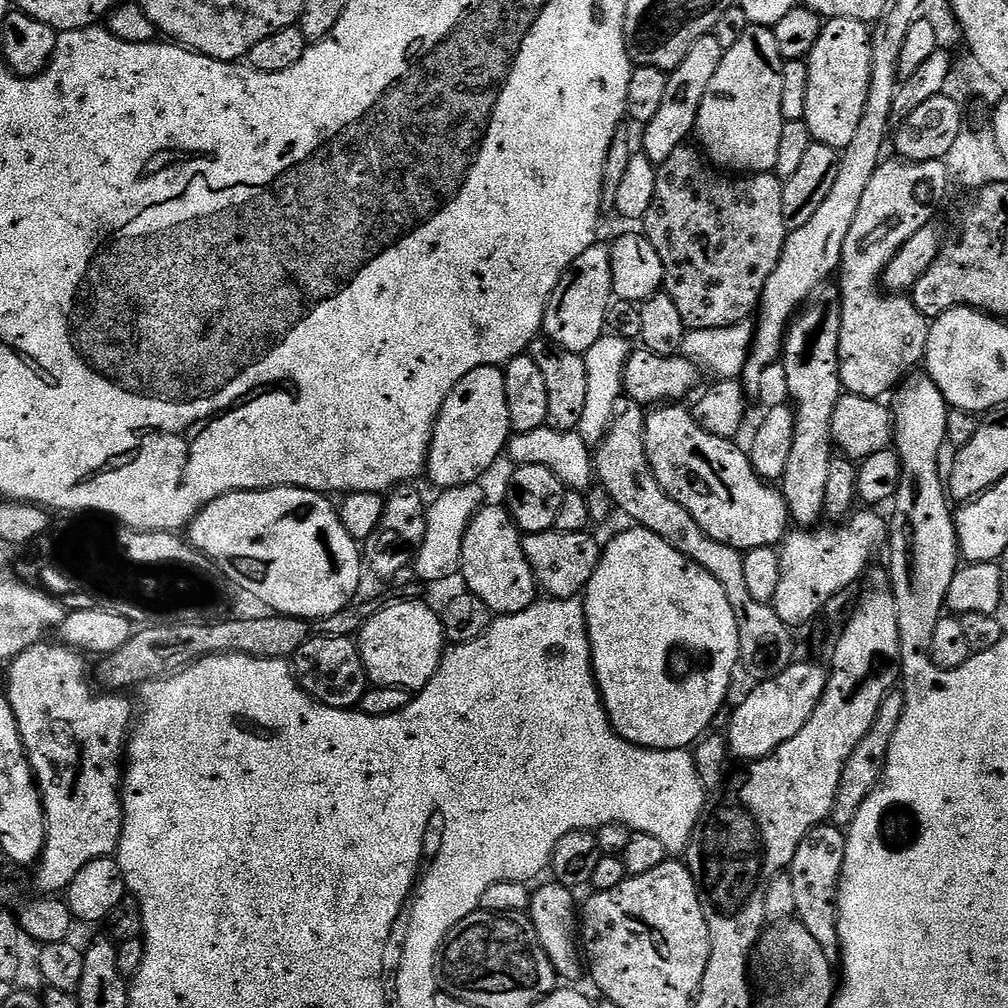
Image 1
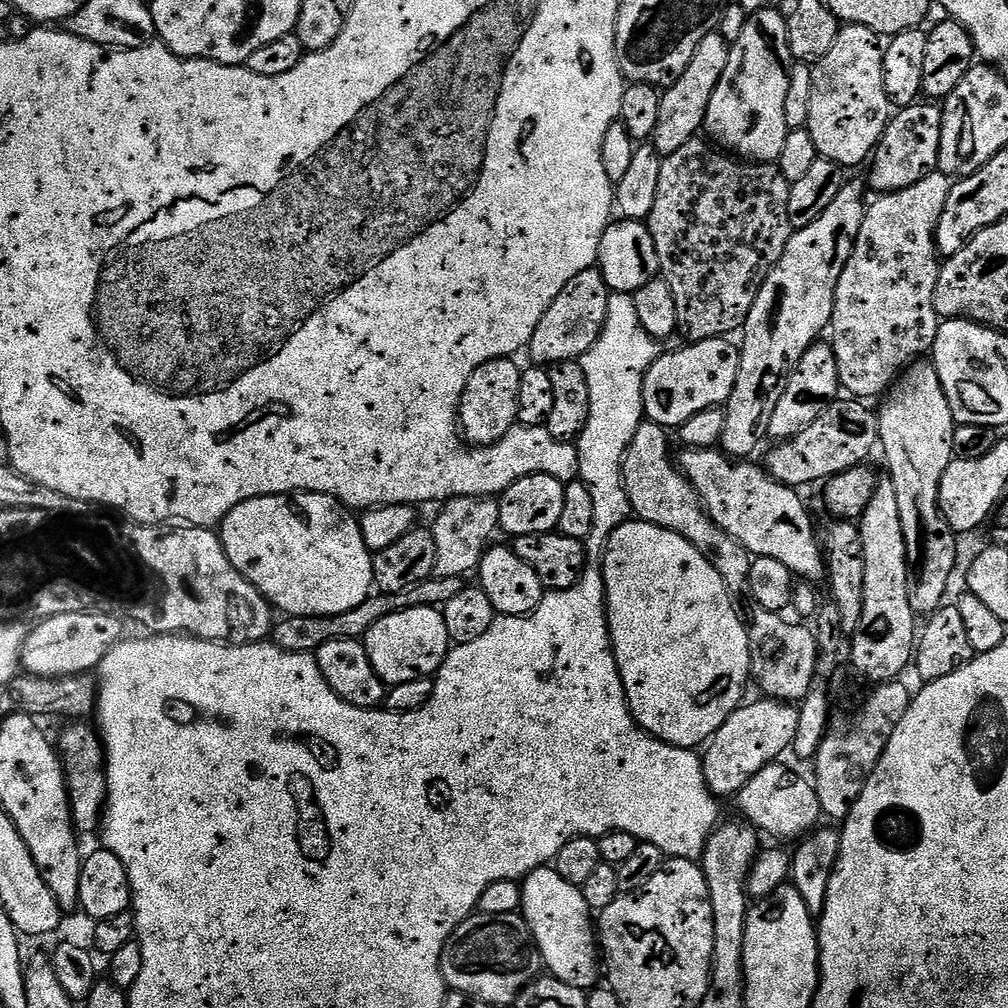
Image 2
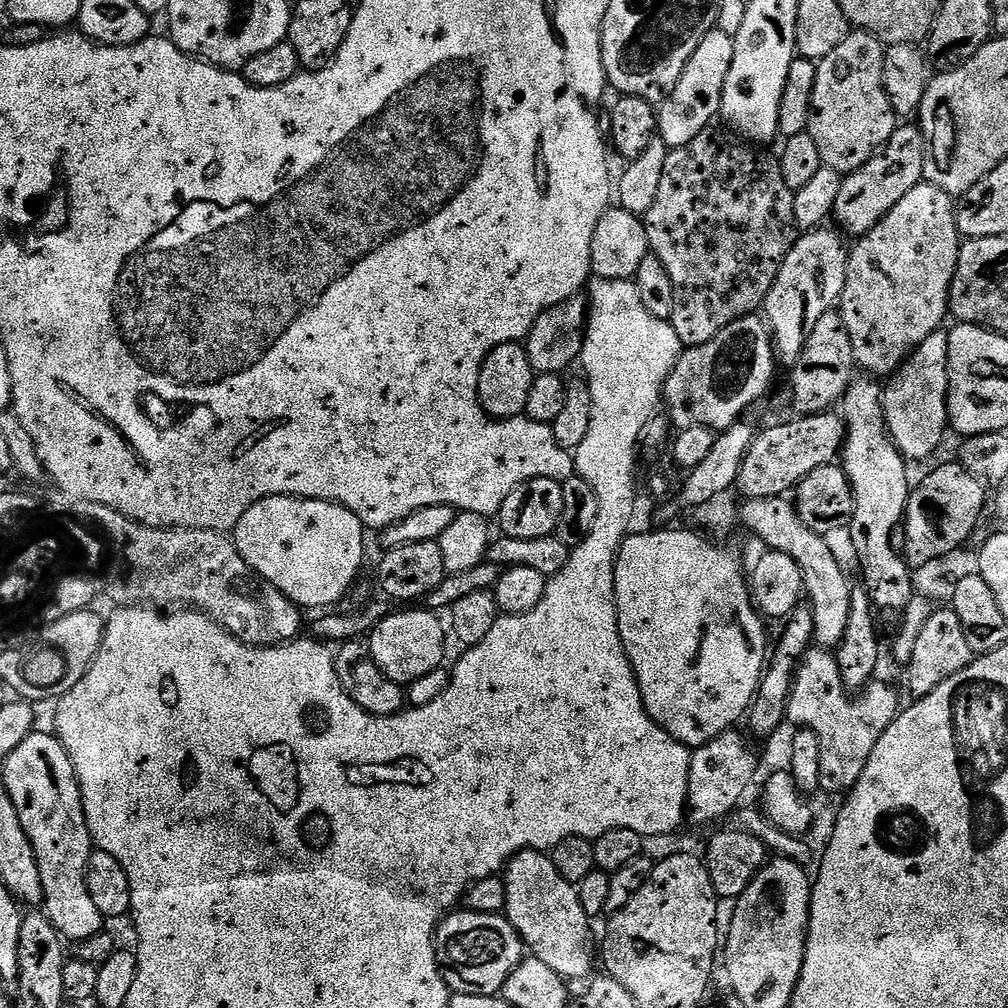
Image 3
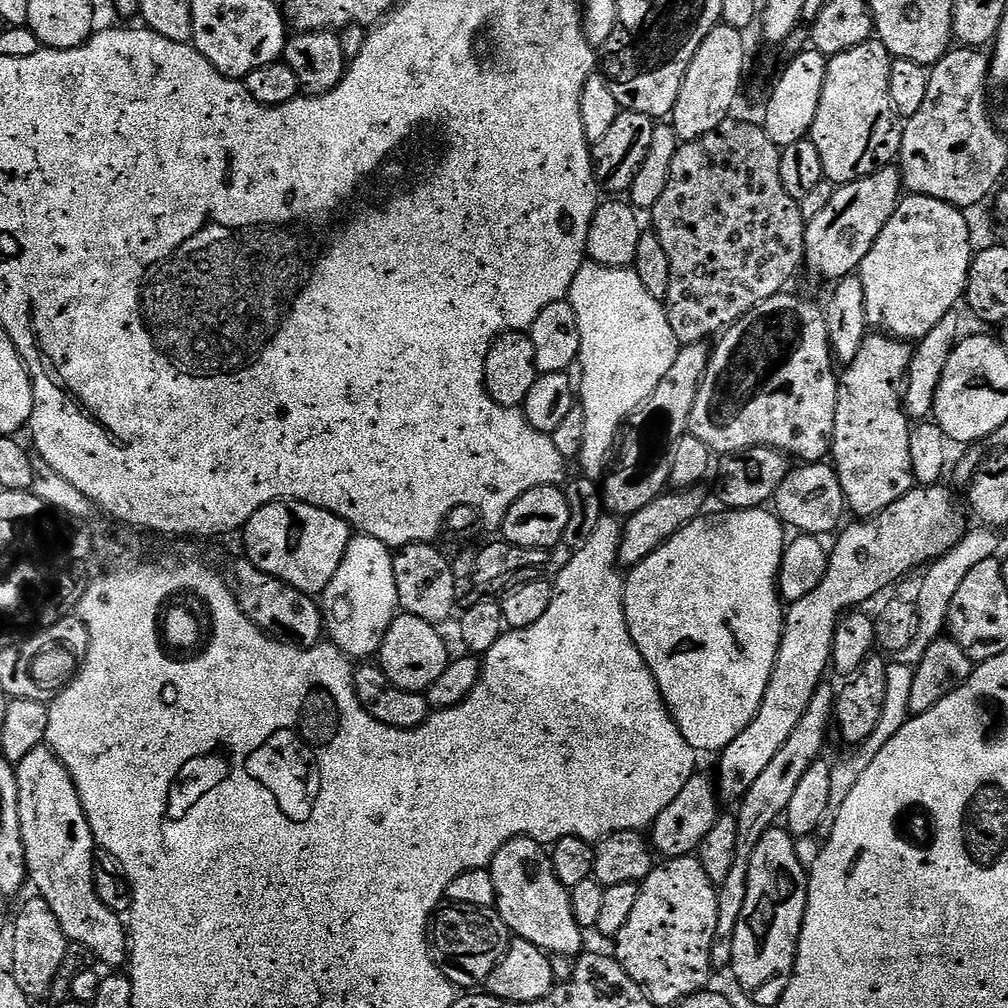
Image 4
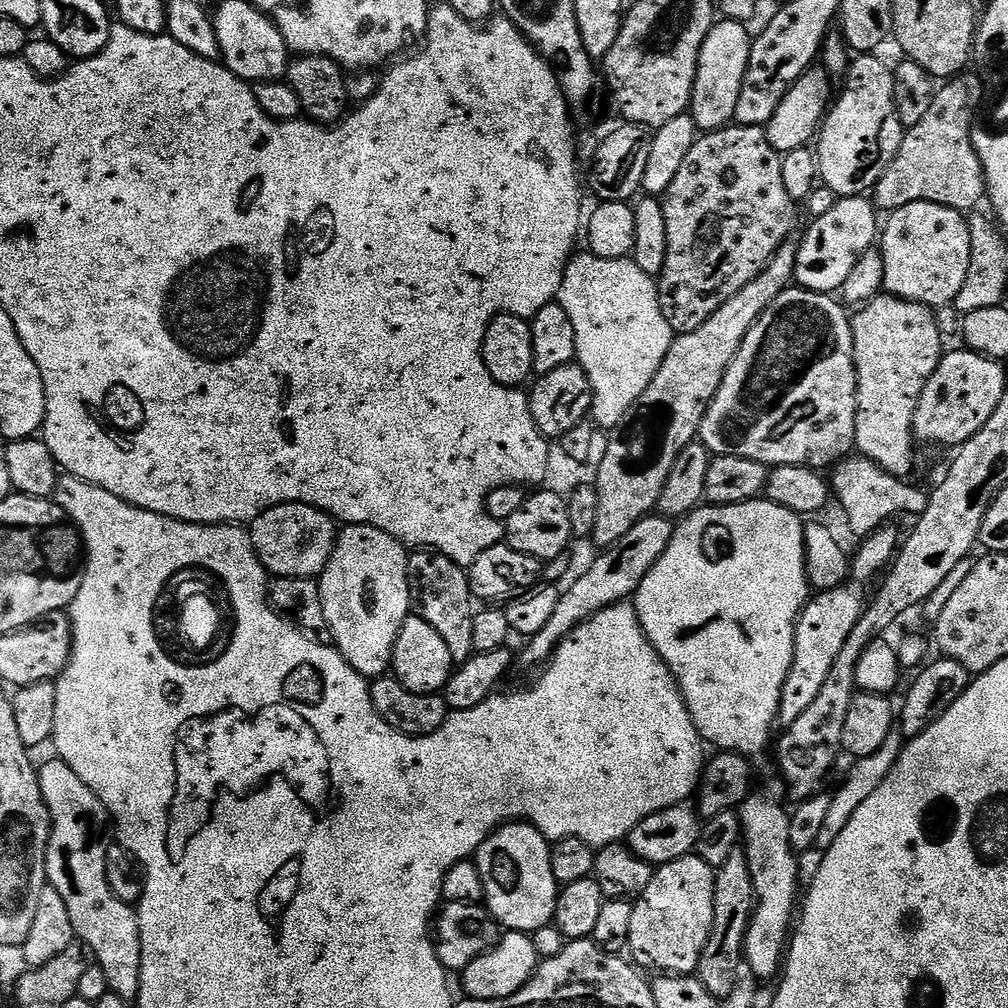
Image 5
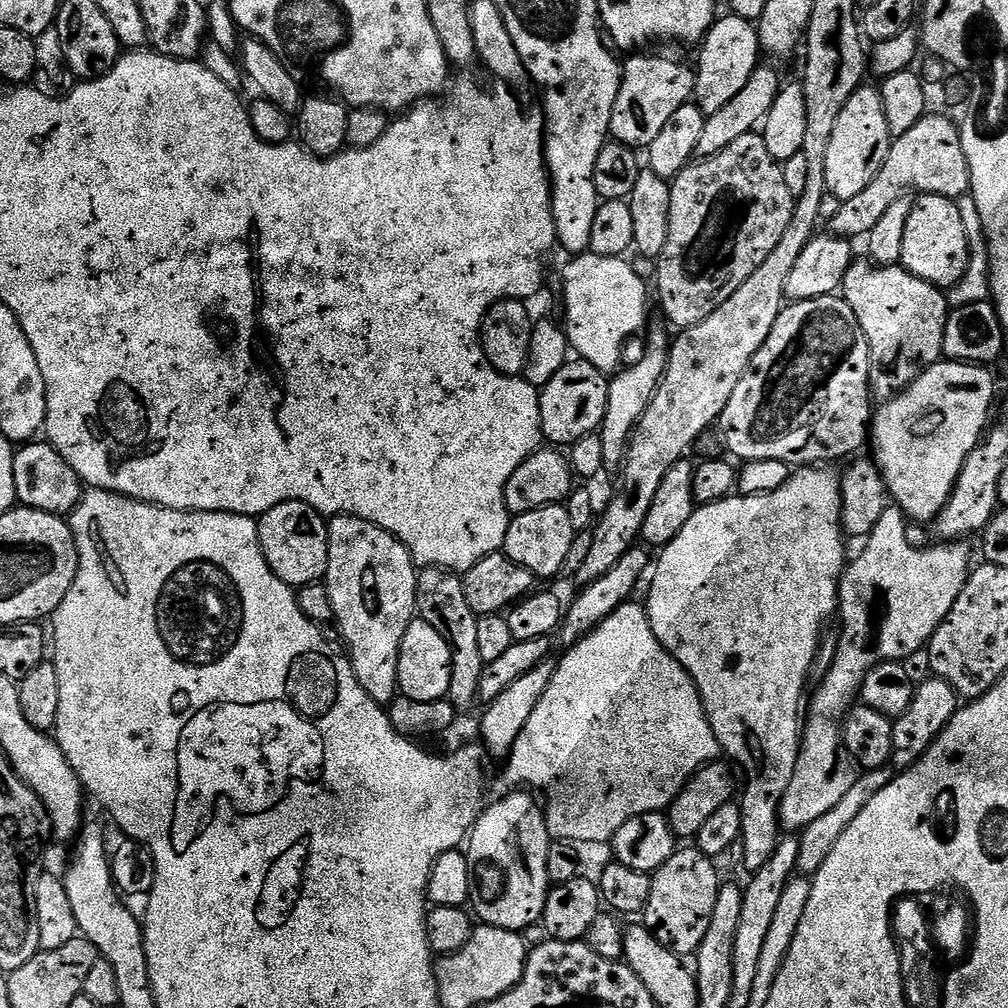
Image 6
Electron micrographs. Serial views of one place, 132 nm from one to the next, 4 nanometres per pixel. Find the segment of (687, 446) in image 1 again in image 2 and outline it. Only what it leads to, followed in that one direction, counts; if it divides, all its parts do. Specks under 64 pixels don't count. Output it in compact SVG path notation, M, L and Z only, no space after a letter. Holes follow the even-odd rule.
M690 448L681 451L678 456L678 467L688 477L692 488L700 495L700 503L708 511L709 518L730 538L734 538L741 546L751 552L753 557L778 558L786 570L790 570L793 577L804 582L823 581L826 576L824 567L824 552L821 541L816 540L816 532L812 529L812 516L804 505L801 493L795 488L787 488L784 484L769 476L763 467L756 462L749 462L744 458L733 458L723 450L716 448Z

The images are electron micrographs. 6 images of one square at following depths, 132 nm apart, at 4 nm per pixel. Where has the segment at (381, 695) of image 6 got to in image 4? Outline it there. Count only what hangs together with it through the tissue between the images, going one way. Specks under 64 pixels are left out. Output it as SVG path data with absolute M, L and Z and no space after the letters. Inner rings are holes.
M363 534L353 535L352 541L346 546L346 554L342 554L342 562L338 570L334 570L334 578L330 578L326 590L322 593L322 611L327 639L349 658L375 657L382 646L385 632L398 615L400 603L398 586L394 582L393 555L393 549L378 542L378 538Z

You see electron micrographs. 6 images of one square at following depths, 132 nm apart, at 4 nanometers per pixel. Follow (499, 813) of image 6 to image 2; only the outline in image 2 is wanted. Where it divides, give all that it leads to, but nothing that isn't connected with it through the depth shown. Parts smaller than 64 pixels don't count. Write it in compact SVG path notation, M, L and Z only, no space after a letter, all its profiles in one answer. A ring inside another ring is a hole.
M541 866L535 868L533 872L528 873L527 876L524 877L522 883L520 884L520 912L523 915L524 921L528 923L528 929L531 930L532 936L536 939L536 948L540 952L540 958L543 964L543 967L547 969L551 975L556 976L562 982L566 982L570 986L574 986L575 988L583 988L585 990L591 990L597 987L599 978L602 976L602 960L598 955L598 936L594 931L594 916L593 913L589 912L588 907L586 906L586 898L582 898L582 894L580 893L579 887L575 884L571 884L570 882L566 882L566 878L562 878L562 874L558 874L555 870L555 867L552 866Z

